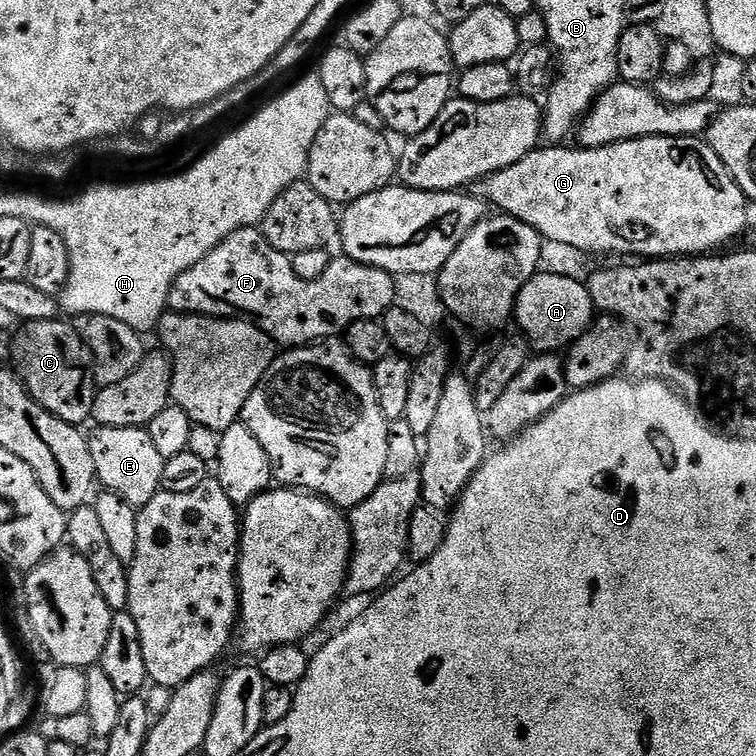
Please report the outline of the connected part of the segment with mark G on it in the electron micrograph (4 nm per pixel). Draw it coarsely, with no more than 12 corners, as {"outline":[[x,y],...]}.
{"outline":[[699,136],[540,146],[471,195],[545,241],[692,258],[750,201]]}

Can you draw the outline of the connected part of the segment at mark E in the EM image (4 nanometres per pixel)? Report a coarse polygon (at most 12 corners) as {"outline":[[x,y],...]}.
{"outline":[[147,427],[88,436],[101,489],[137,510],[161,491]]}

